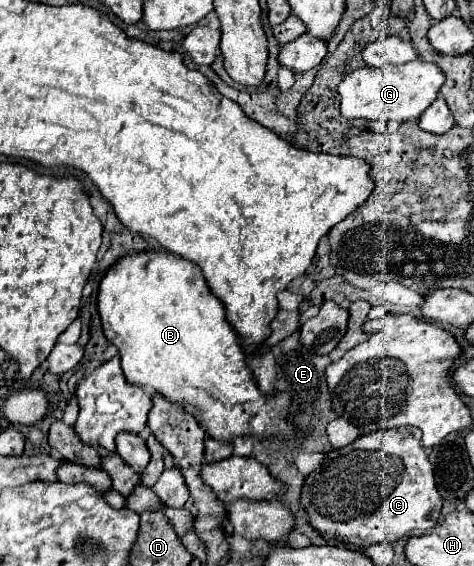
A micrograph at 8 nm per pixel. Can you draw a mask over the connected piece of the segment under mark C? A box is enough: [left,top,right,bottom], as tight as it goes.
[301,426,443,548]

